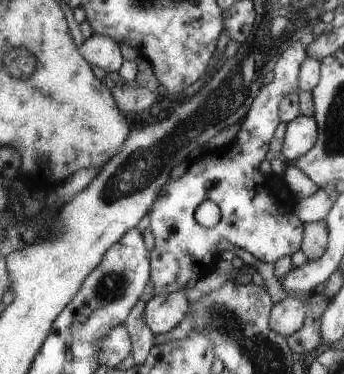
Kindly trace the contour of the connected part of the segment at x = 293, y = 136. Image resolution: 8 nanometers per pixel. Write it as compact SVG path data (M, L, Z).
M300 114L286 123L279 155L285 163L296 160L312 148L318 134L315 121L313 116Z

